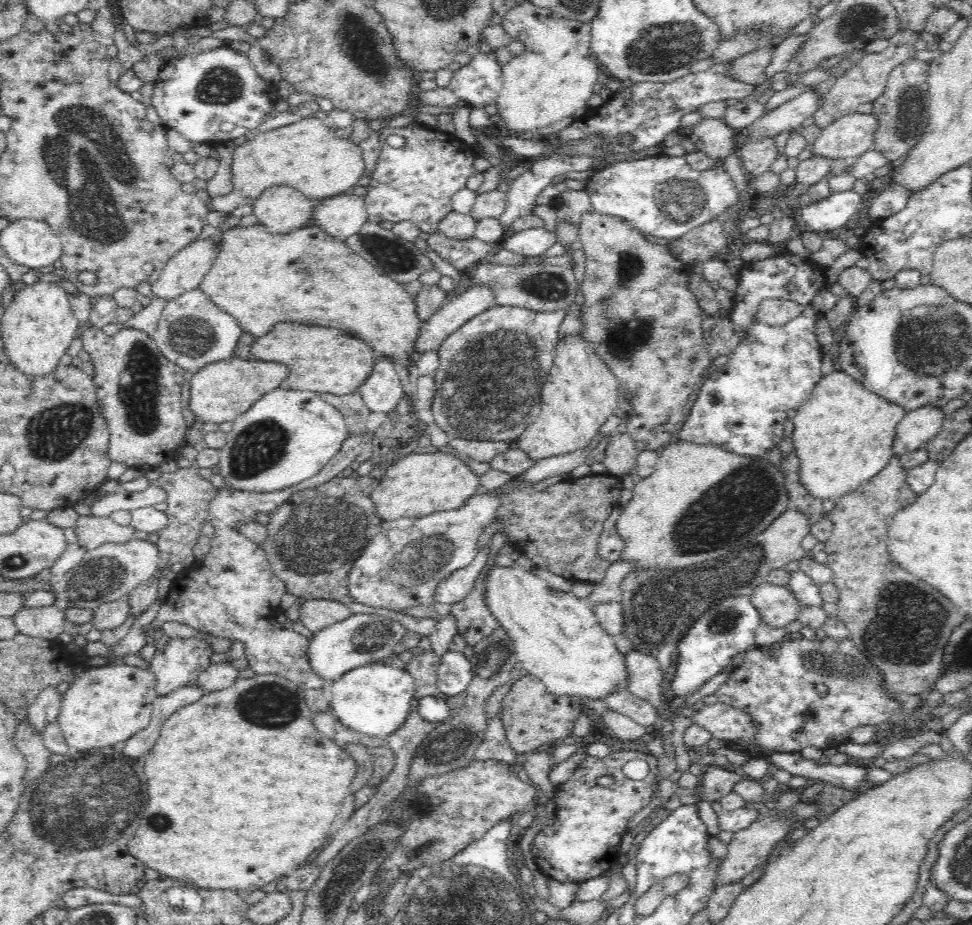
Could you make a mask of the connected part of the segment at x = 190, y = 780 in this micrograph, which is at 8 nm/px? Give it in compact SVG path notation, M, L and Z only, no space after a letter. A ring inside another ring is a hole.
M254 674L252 678L240 678L229 688L216 692L206 693L200 700L189 706L180 708L165 721L162 734L156 742L156 746L150 750L150 758L146 760L146 776L148 776L148 808L146 814L142 814L142 822L136 835L128 842L129 853L146 862L148 868L156 868L160 874L178 879L181 883L187 882L191 886L208 890L247 890L255 891L264 888L273 880L285 878L287 874L308 863L308 856L324 846L326 836L332 828L332 822L342 808L344 798L348 796L348 788L352 784L352 778L359 771L354 758L345 750L334 744L322 732L318 732L313 722L313 712L306 705L305 690L288 681L280 675ZM152 816L164 816L168 820L168 826L164 830L158 830L152 826Z

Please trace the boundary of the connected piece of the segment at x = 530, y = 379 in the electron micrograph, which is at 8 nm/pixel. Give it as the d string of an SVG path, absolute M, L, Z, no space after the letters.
M492 306L488 310L473 316L466 324L456 329L446 341L440 346L438 355L440 357L439 366L435 371L436 394L431 406L434 420L433 422L441 427L450 439L466 439L473 441L500 441L515 443L516 439L524 432L525 428L532 424L532 421L540 414L541 394L540 388L544 386L548 378L548 370L552 368L557 354L557 345L560 342L558 330L560 324L568 314L565 310L555 310L552 312L536 312L529 308Z

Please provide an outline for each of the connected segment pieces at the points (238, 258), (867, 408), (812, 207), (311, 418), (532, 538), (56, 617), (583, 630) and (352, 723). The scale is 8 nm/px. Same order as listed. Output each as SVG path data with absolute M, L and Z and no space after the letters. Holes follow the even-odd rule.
M313 223L286 235L271 234L262 224L248 228L236 226L219 237L220 251L199 289L220 310L233 316L244 333L256 338L264 336L276 322L340 328L350 336L364 340L376 356L392 358L402 374L407 372L410 362L407 355L416 352L416 338L424 323L417 315L414 296L408 294L402 284L380 274L376 266Z
M834 371L814 387L808 402L798 407L794 422L794 452L800 459L800 483L811 496L838 500L867 483L894 457L892 440L906 409L870 392L858 380Z
M848 190L843 192L832 192L831 195L824 199L810 204L805 208L801 208L798 215L799 221L803 229L817 232L831 232L833 230L845 231L845 224L854 217L861 217L862 208L862 195L854 190Z
M277 388L233 420L226 444L218 449L219 462L215 471L234 490L258 493L284 490L318 474L336 456L348 437L350 431L343 414L335 406L326 404L316 392Z
M590 474L581 478L568 478L556 484L548 486L545 490L534 490L534 483L520 481L519 483L510 479L507 485L500 489L500 506L497 508L495 518L502 521L502 528L499 533L509 538L509 542L517 554L524 554L533 562L533 566L546 568L558 576L566 578L569 581L590 581L599 583L605 575L607 568L612 564L607 560L602 560L597 553L597 542L599 534L603 531L603 524L610 516L610 513L619 506L621 496L622 481L620 477L603 474ZM581 512L583 518L590 518L594 525L589 528L582 528L579 525L578 518L572 514Z
M56 604L44 607L26 607L13 616L20 633L46 640L64 640L64 629L67 626L65 611L60 611Z
M498 566L484 578L486 604L512 641L517 665L539 679L548 693L582 701L601 700L617 689L626 689L625 656L600 626L592 607L571 592L554 590L522 566Z
M375 661L352 669L329 687L333 694L330 711L344 727L356 730L360 735L383 740L402 728L415 694L415 681L410 673L384 661Z

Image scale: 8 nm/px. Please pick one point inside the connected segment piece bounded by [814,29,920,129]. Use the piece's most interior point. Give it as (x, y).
(866, 81)

